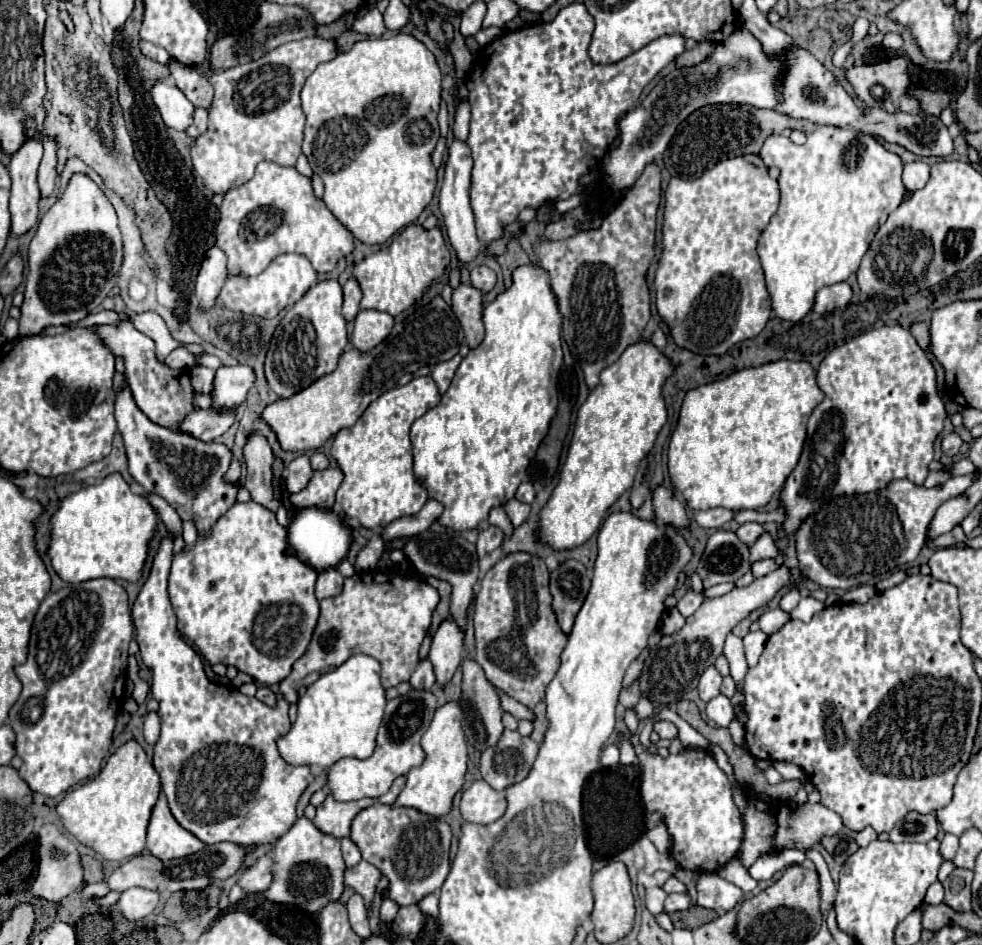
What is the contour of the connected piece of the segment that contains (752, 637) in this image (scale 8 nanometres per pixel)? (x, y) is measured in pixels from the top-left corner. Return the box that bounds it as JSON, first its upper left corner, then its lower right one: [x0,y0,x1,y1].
[742,632,766,664]

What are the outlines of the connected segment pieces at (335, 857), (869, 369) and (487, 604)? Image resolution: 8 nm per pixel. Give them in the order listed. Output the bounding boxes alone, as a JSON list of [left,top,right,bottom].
[[264,818,344,916],[776,324,946,550],[474,552,568,708]]

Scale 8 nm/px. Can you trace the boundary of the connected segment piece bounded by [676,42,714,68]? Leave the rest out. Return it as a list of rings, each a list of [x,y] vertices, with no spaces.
[[[706,42],[706,44],[696,44],[692,50],[686,50],[684,54],[680,54],[676,58],[676,66],[678,68],[684,68],[684,66],[694,66],[694,64],[700,64],[702,60],[706,60],[714,50],[714,44],[712,42]]]

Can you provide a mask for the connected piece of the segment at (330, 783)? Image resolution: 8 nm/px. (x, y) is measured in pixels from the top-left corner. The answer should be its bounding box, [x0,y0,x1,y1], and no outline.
[326,690,436,802]

